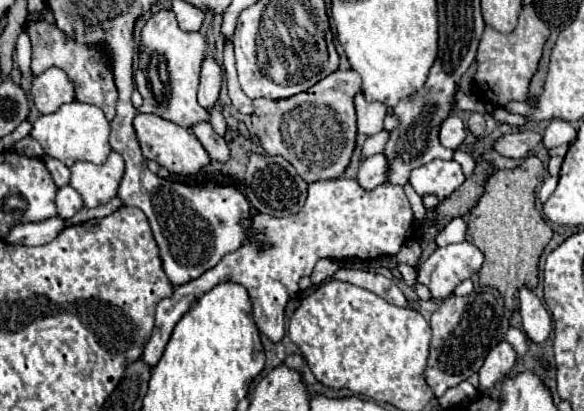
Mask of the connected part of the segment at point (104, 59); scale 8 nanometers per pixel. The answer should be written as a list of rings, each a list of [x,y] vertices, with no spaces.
[[[37,21],[29,23],[25,27],[25,33],[31,39],[33,45],[33,55],[31,55],[31,71],[33,75],[43,73],[47,67],[59,67],[67,73],[75,87],[75,99],[81,103],[91,103],[97,105],[105,117],[111,121],[115,117],[115,105],[117,105],[117,87],[113,79],[113,71],[109,67],[111,61],[111,49],[107,49],[103,43],[101,45],[85,45],[69,39],[55,23],[47,21]]]

